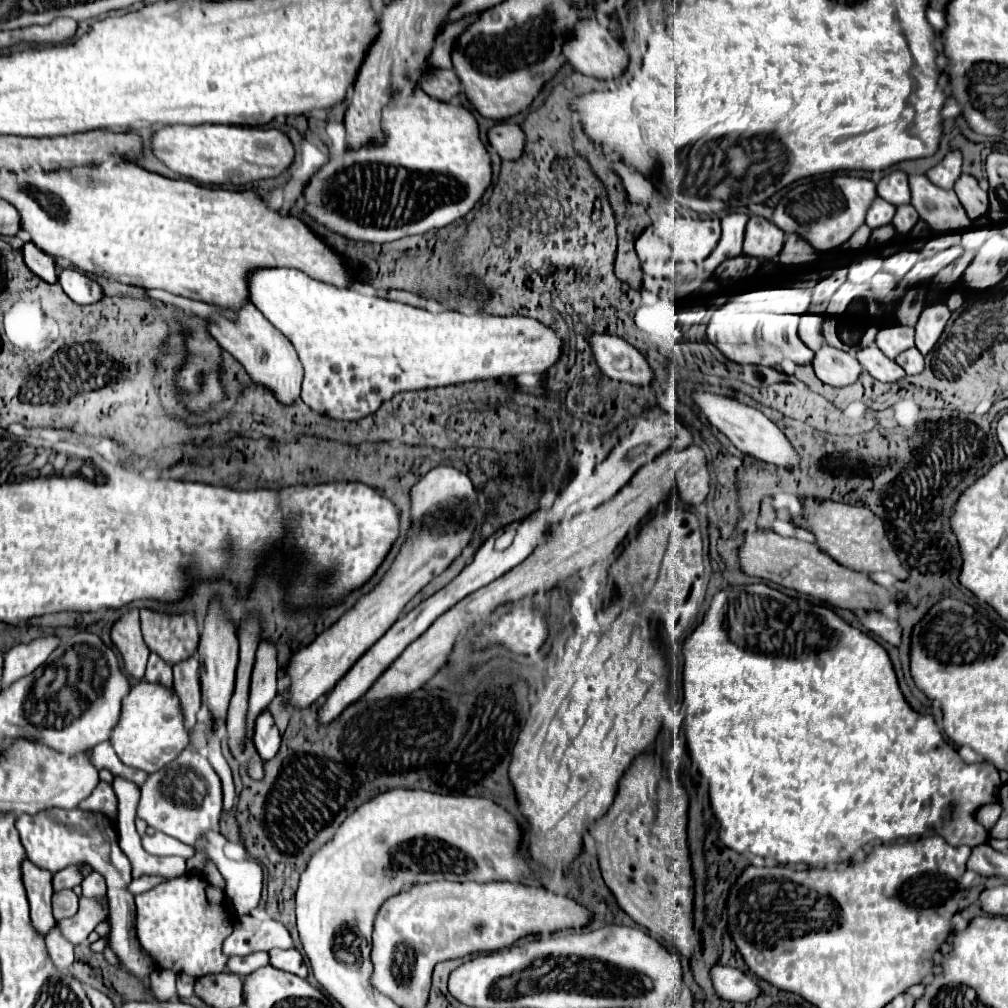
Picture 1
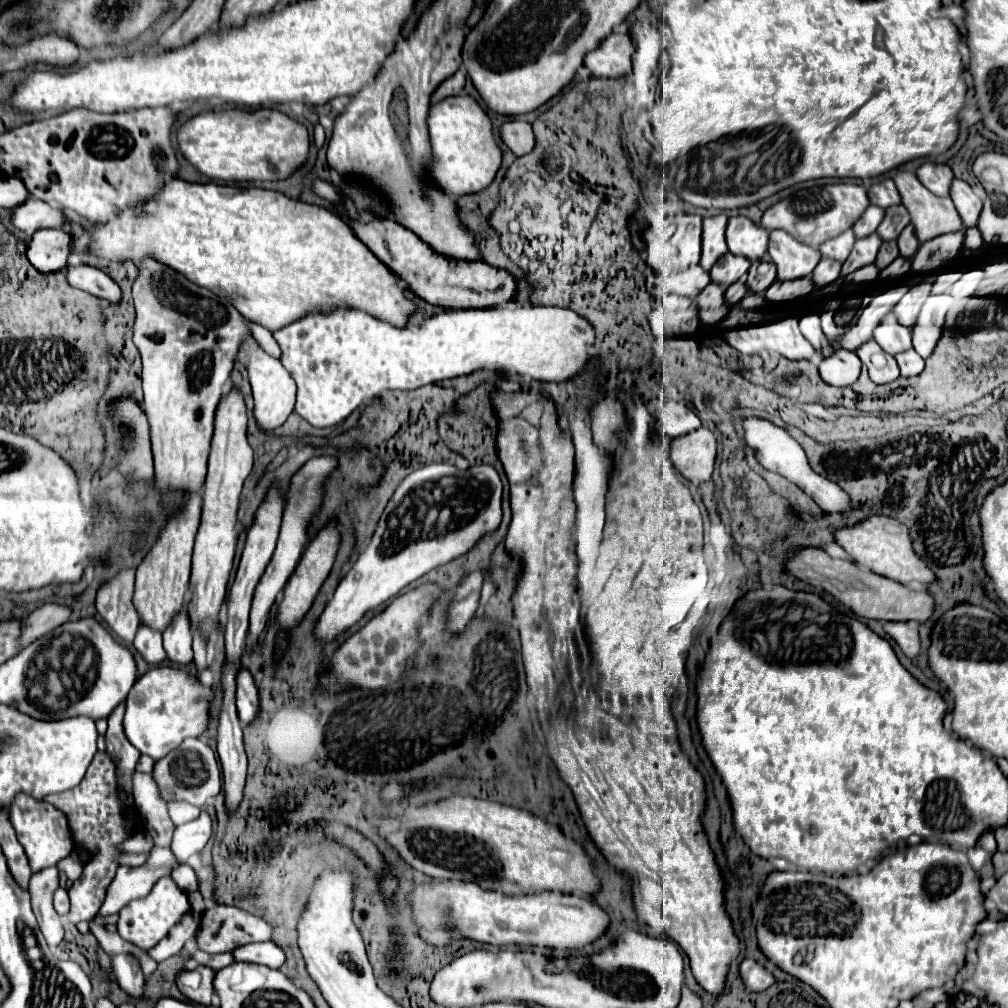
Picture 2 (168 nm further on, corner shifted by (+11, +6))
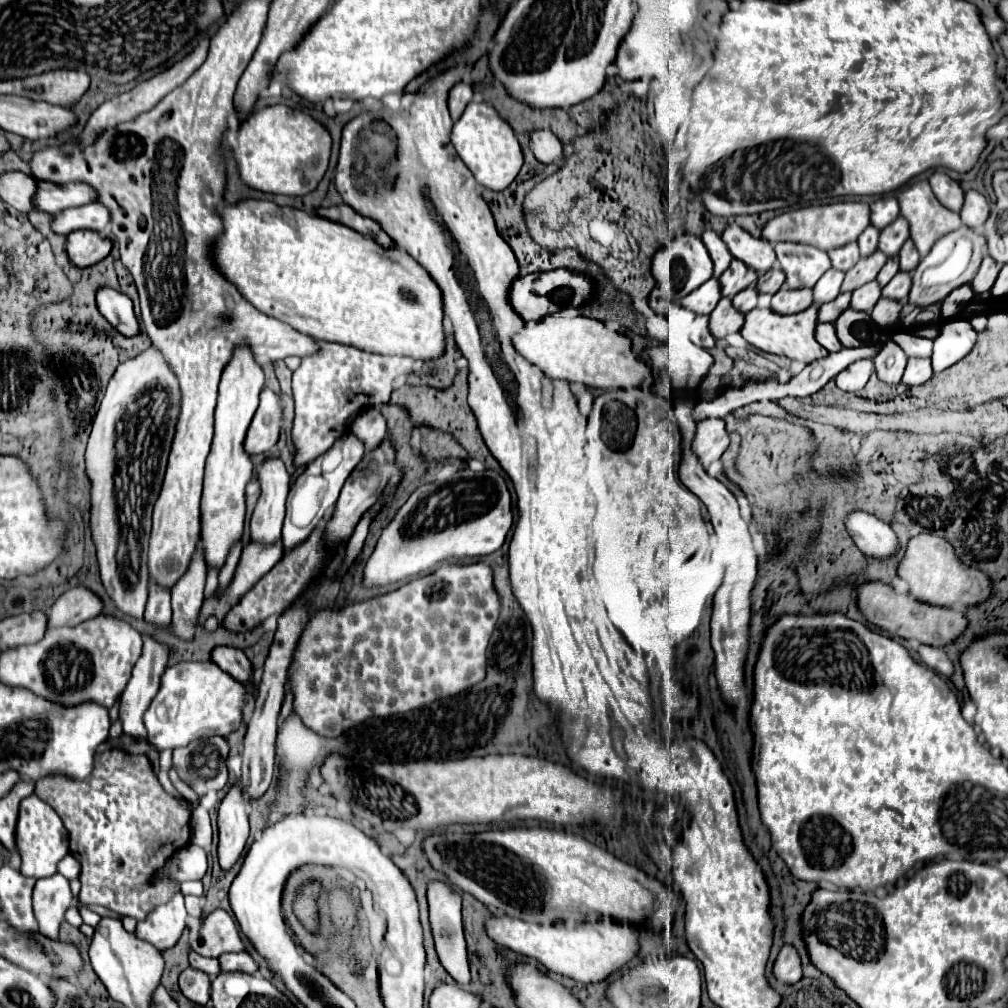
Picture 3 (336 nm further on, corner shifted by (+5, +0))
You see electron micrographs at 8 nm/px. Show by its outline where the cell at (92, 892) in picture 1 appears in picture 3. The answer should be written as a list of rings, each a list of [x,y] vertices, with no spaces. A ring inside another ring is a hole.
[[[67,854],[67,856],[59,862],[57,872],[59,872],[59,874],[63,874],[63,876],[67,876],[69,880],[73,880],[73,878],[77,878],[77,876],[79,876],[81,866],[79,866],[79,862],[77,862],[71,854]]]

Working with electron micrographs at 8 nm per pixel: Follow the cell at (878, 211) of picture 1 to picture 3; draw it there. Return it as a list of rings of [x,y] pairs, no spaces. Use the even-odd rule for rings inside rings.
[[[867,226],[863,230],[863,234],[859,236],[859,248],[861,248],[861,256],[867,256],[867,254],[873,254],[877,250],[877,238],[879,238],[879,230],[873,228],[873,226]]]

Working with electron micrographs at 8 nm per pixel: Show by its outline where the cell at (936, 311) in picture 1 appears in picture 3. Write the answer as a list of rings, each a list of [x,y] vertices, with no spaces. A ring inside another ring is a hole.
[[[955,318],[941,322],[939,336],[933,340],[933,372],[943,372],[955,362],[963,360],[977,342],[977,332],[969,320]]]

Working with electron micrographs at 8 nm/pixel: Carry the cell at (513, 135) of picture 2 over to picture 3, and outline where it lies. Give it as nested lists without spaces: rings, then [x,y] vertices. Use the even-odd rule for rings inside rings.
[[[535,130],[531,134],[531,140],[535,144],[533,154],[539,162],[553,164],[563,156],[563,142],[551,130]]]

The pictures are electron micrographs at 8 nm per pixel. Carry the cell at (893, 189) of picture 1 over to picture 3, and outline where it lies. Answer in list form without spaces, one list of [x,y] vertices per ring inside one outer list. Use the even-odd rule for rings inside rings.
[[[893,196],[879,198],[871,204],[871,226],[883,230],[899,216],[899,204]]]

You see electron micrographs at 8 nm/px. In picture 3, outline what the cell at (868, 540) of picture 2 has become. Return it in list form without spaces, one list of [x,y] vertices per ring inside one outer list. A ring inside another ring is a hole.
[[[921,534],[909,542],[905,560],[899,566],[899,576],[909,584],[909,592],[919,602],[933,606],[979,606],[993,594],[993,580],[987,578],[983,570],[963,564],[955,550],[951,550],[951,544],[933,534]]]

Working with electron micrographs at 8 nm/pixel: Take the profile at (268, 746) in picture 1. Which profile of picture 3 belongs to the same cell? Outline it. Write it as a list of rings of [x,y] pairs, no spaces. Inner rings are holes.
[[[217,646],[211,652],[211,660],[215,664],[219,664],[221,670],[229,672],[233,678],[237,678],[239,682],[247,682],[247,678],[251,678],[251,662],[247,660],[247,656],[243,654],[243,650],[239,648],[231,648],[231,646]]]

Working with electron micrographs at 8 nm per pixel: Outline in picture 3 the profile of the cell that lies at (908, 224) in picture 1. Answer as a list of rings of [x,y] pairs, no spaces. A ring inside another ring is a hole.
[[[899,216],[893,224],[889,224],[887,228],[881,230],[881,236],[879,236],[879,250],[883,254],[887,254],[889,258],[891,256],[897,256],[903,242],[909,238],[909,224],[903,222],[903,218]]]

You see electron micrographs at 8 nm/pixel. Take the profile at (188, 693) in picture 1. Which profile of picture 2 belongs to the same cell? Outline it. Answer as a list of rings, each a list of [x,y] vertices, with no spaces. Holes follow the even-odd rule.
[[[185,610],[179,616],[175,616],[171,626],[165,630],[163,648],[167,652],[167,658],[179,668],[185,668],[193,662],[191,628],[189,628],[189,618]]]

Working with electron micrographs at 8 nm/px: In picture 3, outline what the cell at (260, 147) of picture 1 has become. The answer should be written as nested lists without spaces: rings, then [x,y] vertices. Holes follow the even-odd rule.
[[[285,104],[257,110],[239,126],[239,148],[235,150],[239,172],[251,188],[261,192],[287,196],[305,196],[313,192],[327,172],[329,156],[331,134],[325,126],[309,114]]]

